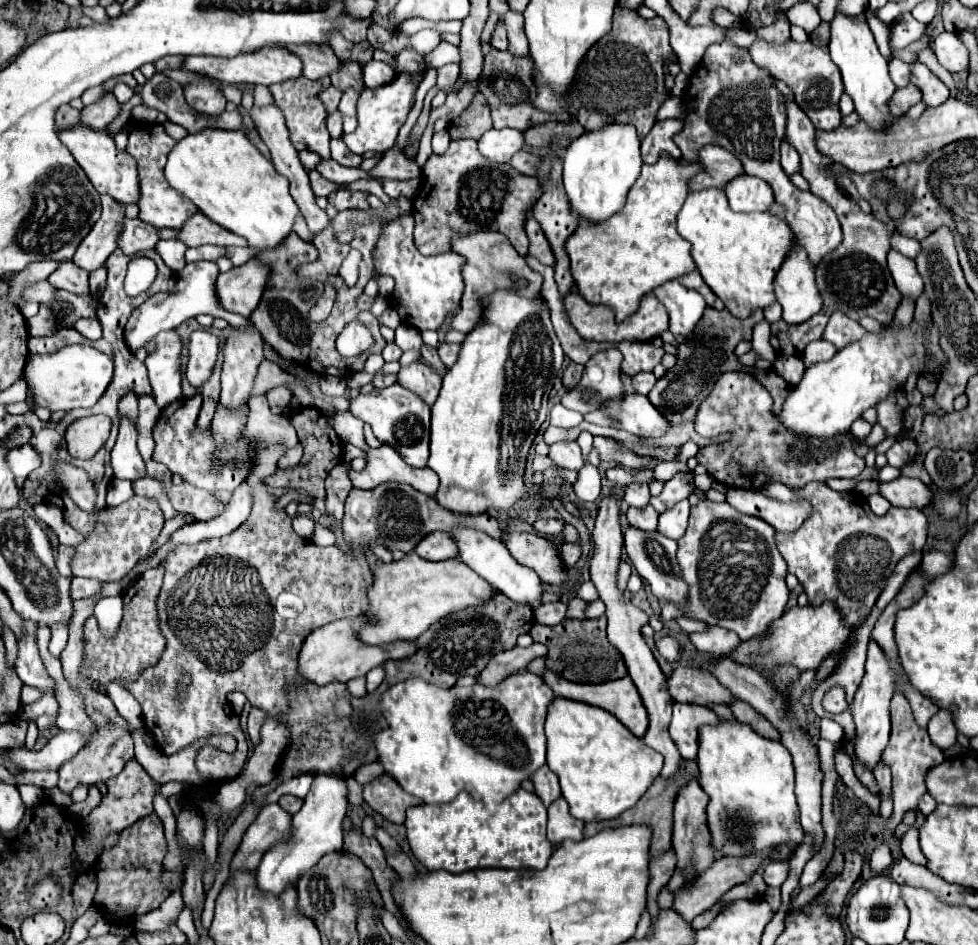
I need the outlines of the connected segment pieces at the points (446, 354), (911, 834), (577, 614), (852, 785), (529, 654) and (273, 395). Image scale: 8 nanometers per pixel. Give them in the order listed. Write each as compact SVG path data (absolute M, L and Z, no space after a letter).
M439 344L439 358L441 358L441 362L447 366L447 368L451 368L453 364L455 364L455 360L457 360L457 354L459 354L459 344Z
M911 824L909 830L903 834L901 838L901 852L907 860L915 862L915 864L927 864L921 848L919 848L919 834L917 834L917 826Z
M573 598L568 603L566 618L586 619L585 617L585 606L587 602L580 598Z
M837 743L837 752L835 755L835 767L841 778L841 781L851 790L855 796L862 800L864 803L870 807L873 815L879 816L880 811L880 798L869 792L863 784L859 782L855 776L852 761L850 757L845 753L841 743Z
M533 642L527 648L515 646L511 650L505 650L501 654L495 654L495 658L491 658L491 662L487 664L487 668L479 674L479 682L485 684L485 686L497 686L509 674L523 672L525 666L531 660L541 658L545 654L547 654L547 646L545 644L539 644L539 642Z
M285 386L273 388L273 390L269 392L269 396L267 396L269 406L271 406L271 410L273 410L275 414L283 412L283 406L287 406L287 404L291 402L291 398L293 398L293 394L291 394L291 390L285 388Z

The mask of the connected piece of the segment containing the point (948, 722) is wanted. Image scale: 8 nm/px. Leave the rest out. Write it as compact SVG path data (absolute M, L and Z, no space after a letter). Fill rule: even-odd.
M939 710L931 718L927 730L929 730L931 742L935 742L935 746L939 746L941 750L951 748L957 742L957 728L953 724L953 716L947 710Z

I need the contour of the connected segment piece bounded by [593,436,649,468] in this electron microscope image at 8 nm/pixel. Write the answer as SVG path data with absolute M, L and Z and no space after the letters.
M595 436L593 438L593 446L599 454L599 458L603 462L613 462L613 464L623 464L629 468L643 468L649 464L647 458L639 458L633 452L621 448L613 438L605 438L605 436Z

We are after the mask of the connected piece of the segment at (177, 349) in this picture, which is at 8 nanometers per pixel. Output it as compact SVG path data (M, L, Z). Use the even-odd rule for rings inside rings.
M169 330L161 332L155 342L157 350L147 356L145 366L149 370L155 404L163 410L181 398L181 340L175 330Z

